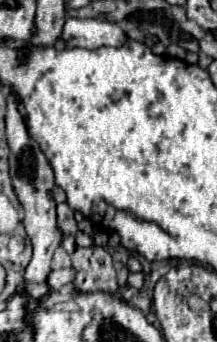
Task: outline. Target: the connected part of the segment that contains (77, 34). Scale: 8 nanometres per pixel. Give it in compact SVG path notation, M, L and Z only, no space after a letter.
M66 18L62 40L68 48L96 50L100 46L122 46L126 36L118 24L102 18Z

